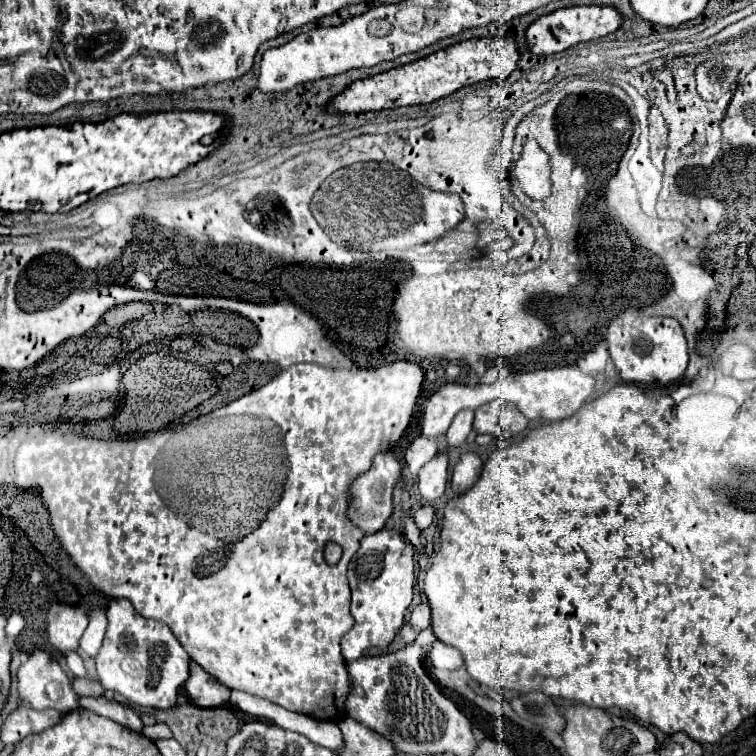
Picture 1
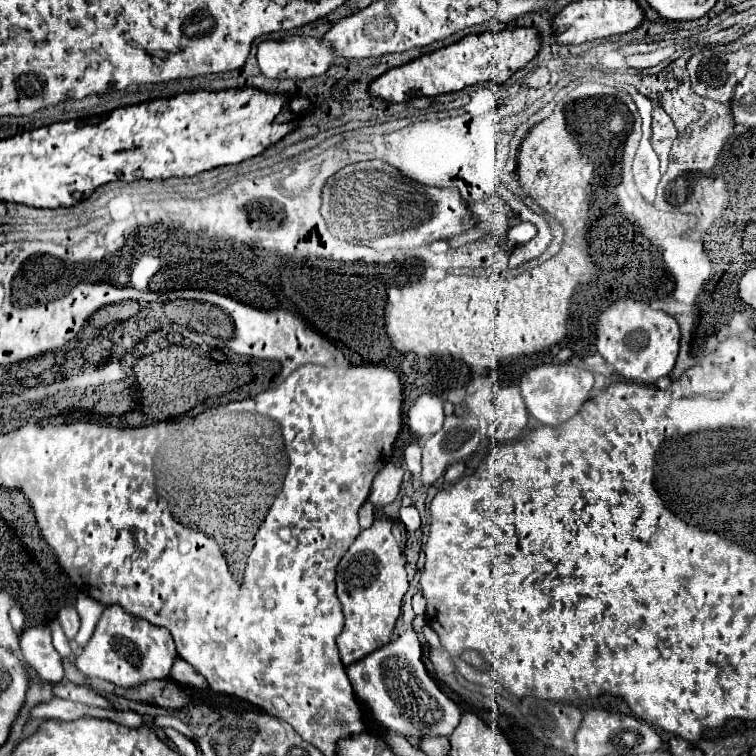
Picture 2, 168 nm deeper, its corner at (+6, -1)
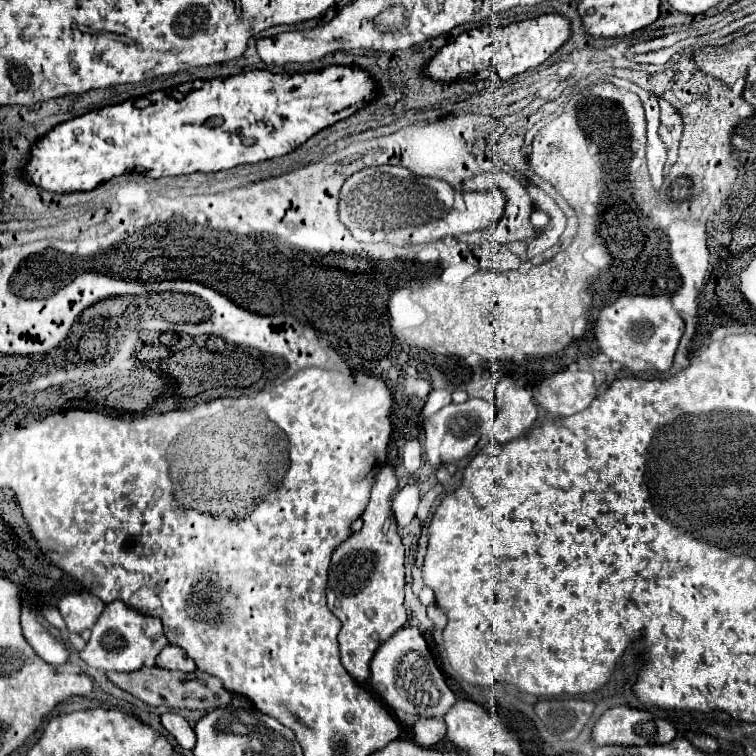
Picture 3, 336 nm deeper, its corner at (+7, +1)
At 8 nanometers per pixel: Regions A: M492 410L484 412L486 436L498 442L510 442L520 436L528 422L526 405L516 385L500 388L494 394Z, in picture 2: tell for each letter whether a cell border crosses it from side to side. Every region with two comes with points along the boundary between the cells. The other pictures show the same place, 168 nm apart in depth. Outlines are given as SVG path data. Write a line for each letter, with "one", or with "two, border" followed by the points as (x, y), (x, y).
A: one

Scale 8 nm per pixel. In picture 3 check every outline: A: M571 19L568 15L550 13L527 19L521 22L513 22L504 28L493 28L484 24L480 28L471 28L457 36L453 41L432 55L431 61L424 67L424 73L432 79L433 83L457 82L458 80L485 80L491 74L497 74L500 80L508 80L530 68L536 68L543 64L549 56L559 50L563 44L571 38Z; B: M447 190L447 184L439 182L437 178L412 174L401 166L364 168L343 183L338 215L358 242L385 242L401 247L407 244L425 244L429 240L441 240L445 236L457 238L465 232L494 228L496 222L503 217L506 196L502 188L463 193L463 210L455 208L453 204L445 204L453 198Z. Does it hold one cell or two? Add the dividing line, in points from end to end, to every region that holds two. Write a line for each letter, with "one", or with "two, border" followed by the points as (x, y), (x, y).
A: one
B: one

